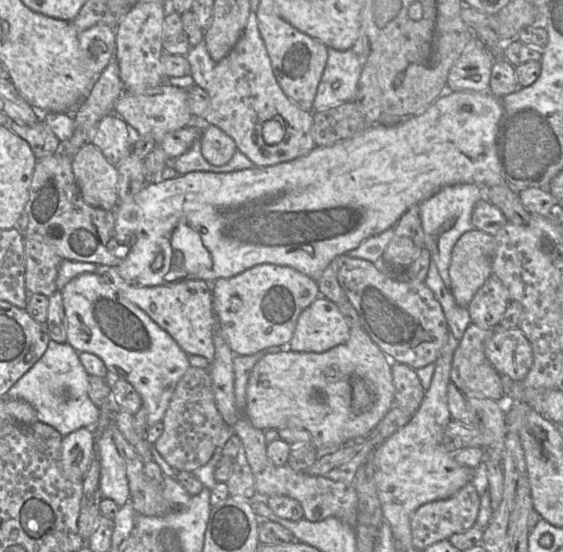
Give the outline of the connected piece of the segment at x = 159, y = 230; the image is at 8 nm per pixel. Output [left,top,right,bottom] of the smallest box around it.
[72,91,508,286]

